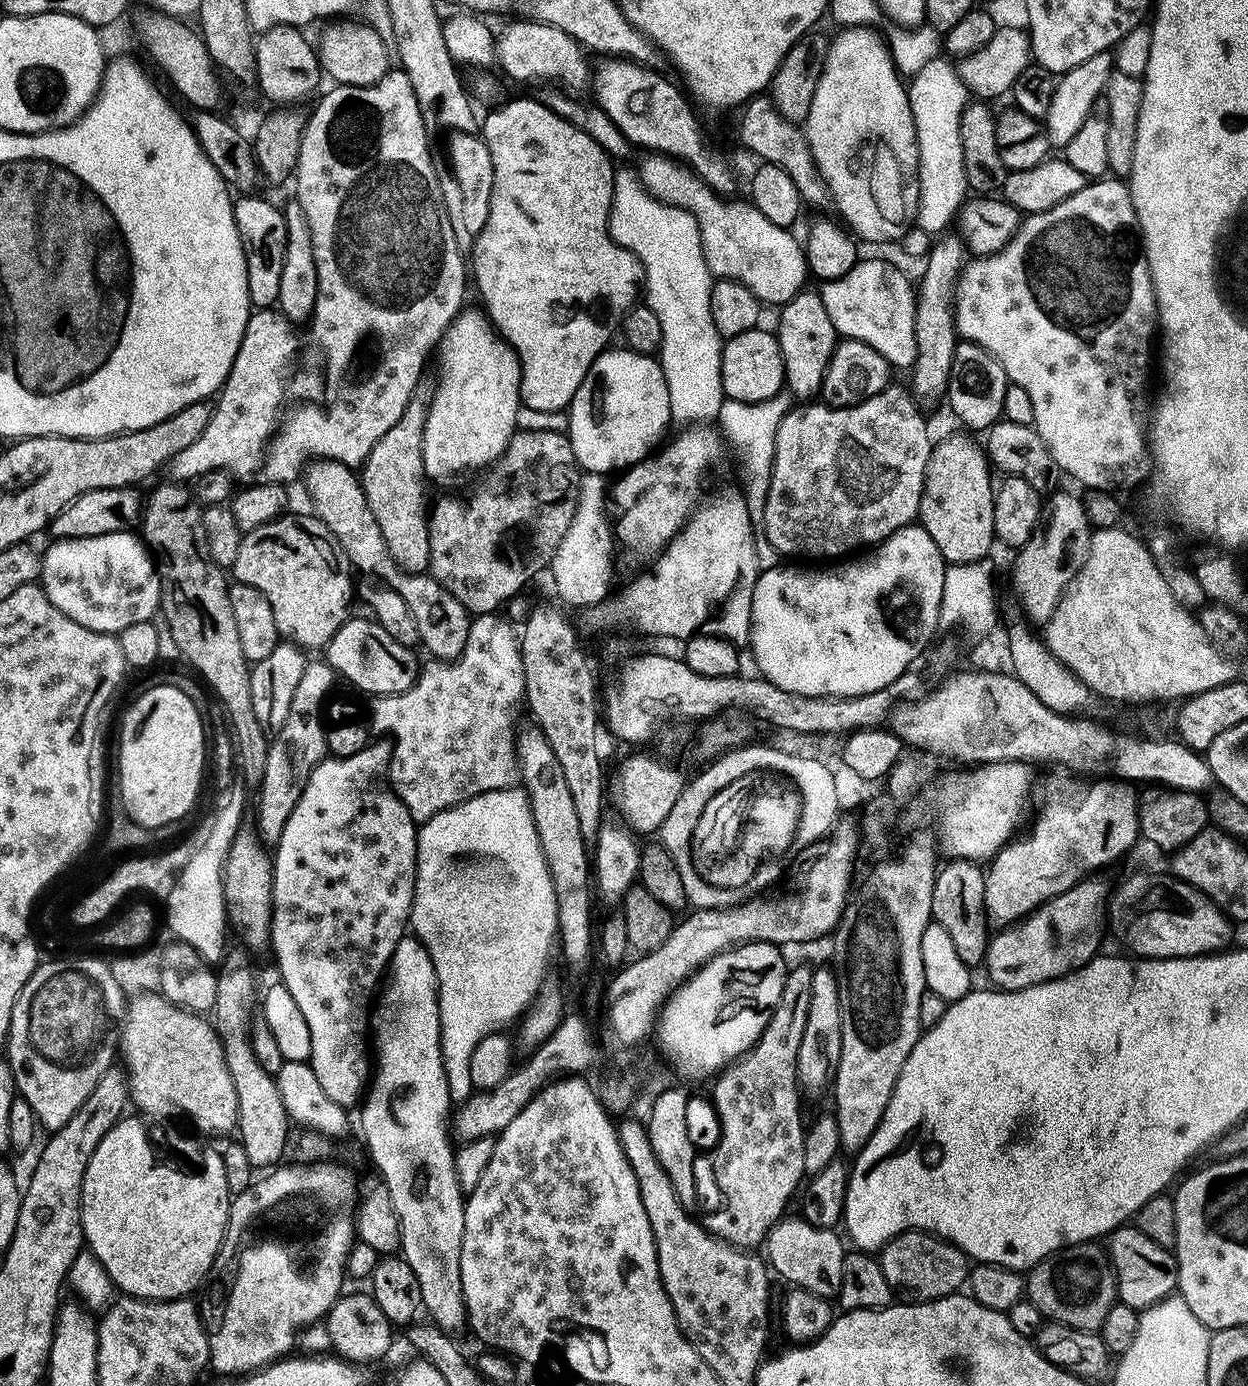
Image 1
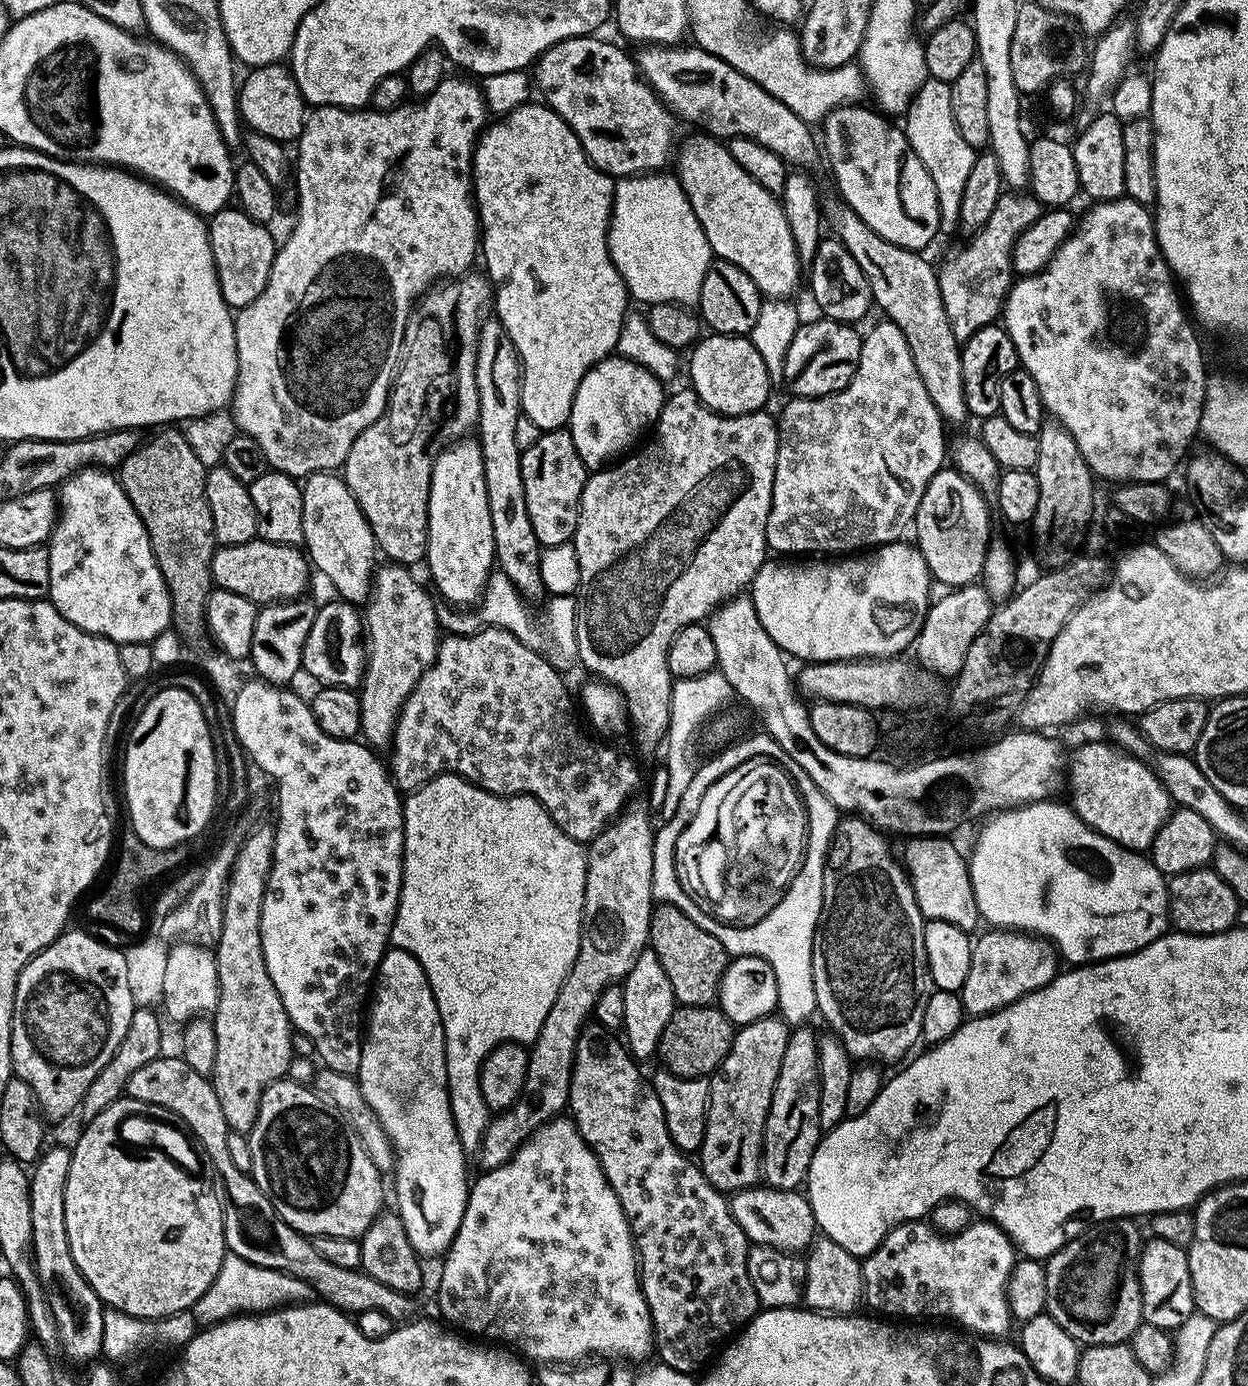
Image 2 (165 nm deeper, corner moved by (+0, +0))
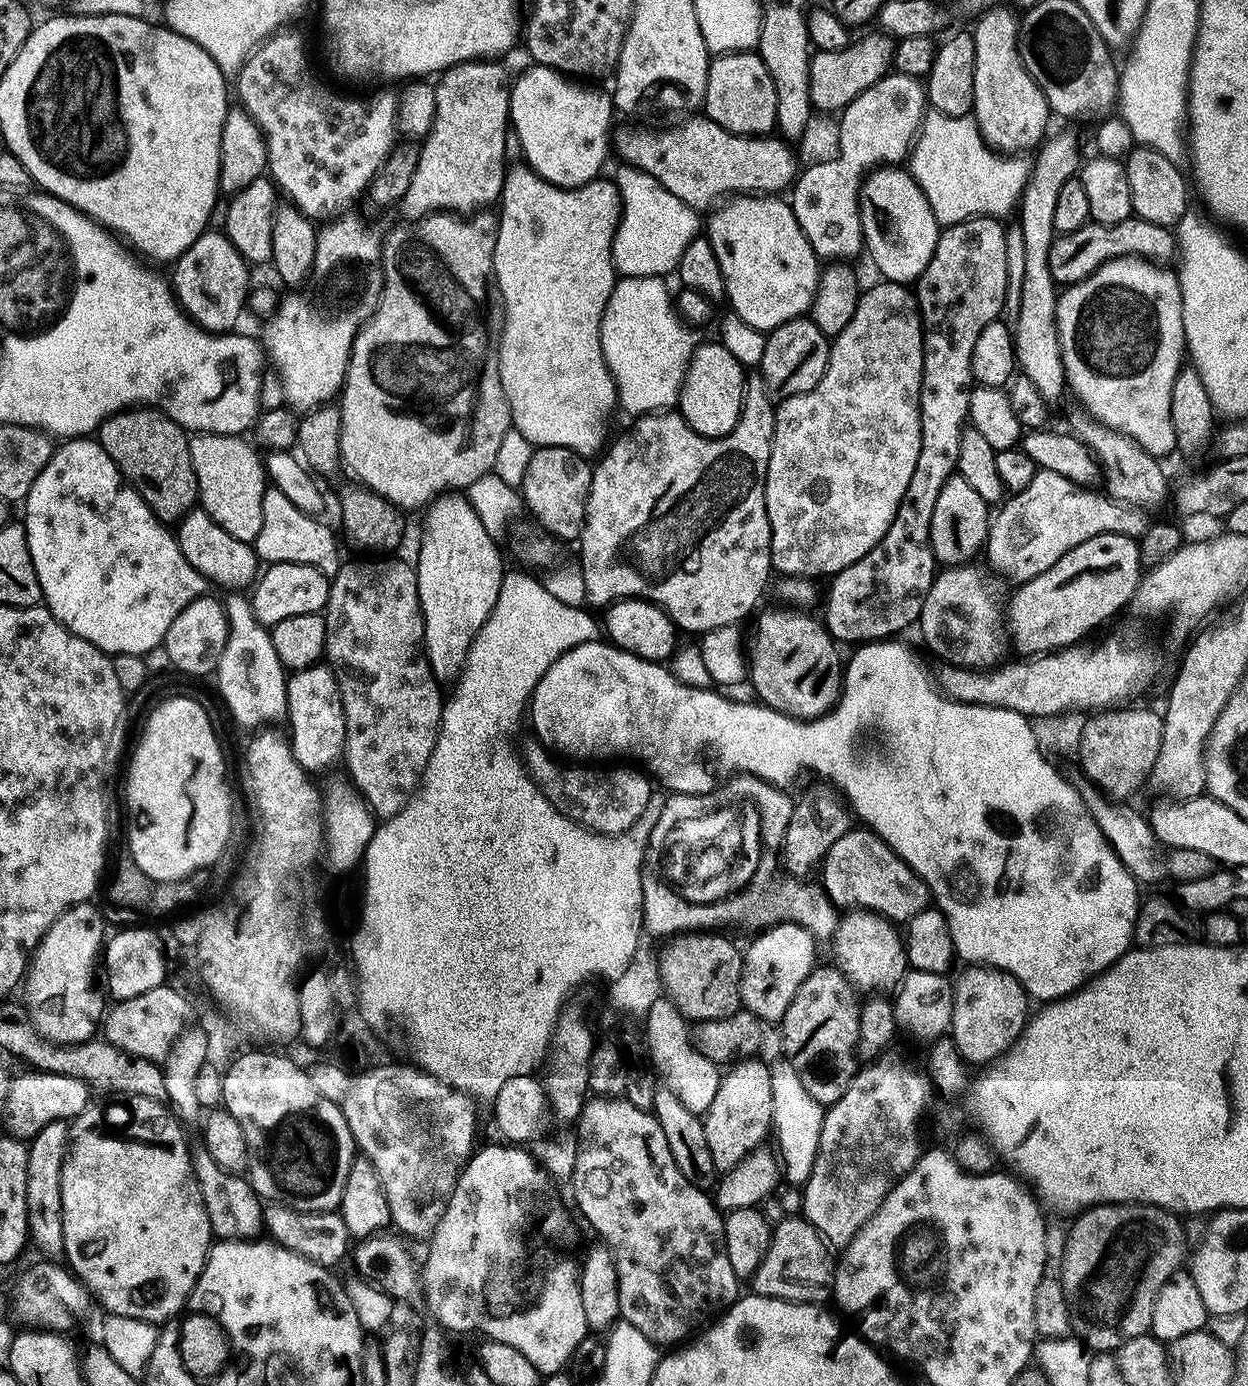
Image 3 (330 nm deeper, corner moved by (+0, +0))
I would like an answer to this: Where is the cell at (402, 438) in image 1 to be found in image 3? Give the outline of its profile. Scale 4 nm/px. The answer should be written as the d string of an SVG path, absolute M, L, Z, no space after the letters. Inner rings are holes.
M447 210L433 212L419 218L409 219L408 224L392 228L382 240L380 262L384 274L384 285L380 287L380 301L372 317L360 328L352 343L348 359L348 372L344 375L344 386L338 396L341 412L340 460L357 476L355 479L382 499L400 510L423 509L437 494L449 490L467 490L479 476L493 471L498 458L498 446L512 428L512 411L506 394L502 390L500 377L500 333L504 322L504 309L494 295L492 259L496 245L498 216L492 210L477 210L471 214L453 214Z

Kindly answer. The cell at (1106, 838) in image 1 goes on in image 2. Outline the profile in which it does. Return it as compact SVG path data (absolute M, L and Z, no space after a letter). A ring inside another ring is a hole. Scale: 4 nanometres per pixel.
M1104 738L1082 745L1073 756L1071 753L1066 764L1066 788L1072 791L1070 807L1080 815L1081 822L1090 825L1094 831L1101 832L1114 843L1121 844L1129 852L1140 854L1151 849L1154 838L1170 815L1168 792L1152 768L1145 761Z

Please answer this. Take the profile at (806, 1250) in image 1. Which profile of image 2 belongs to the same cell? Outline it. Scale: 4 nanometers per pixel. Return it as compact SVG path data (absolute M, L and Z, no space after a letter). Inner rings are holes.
M767 1186L740 1189L729 1199L731 1213L742 1227L749 1243L770 1245L780 1250L800 1252L807 1249L817 1233L816 1219L805 1193Z

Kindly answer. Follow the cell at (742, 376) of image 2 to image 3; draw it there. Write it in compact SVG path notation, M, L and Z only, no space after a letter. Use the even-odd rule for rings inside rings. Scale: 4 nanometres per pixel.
M700 342L693 351L692 360L689 362L688 369L685 372L684 384L681 386L681 392L678 401L679 415L684 417L695 432L703 436L724 436L740 421L740 410L744 407L744 390L746 387L746 368L726 350L723 344L713 342L706 344Z

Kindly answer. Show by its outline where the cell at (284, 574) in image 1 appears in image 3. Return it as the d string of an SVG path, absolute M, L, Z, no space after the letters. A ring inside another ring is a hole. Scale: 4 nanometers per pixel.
M197 506L187 512L175 525L174 535L182 550L182 558L186 558L186 562L190 562L190 566L194 566L194 570L198 570L198 574L202 574L209 585L221 584L224 588L232 588L228 590L244 590L257 579L258 557L255 547L238 538L230 538L230 534L226 534L218 522L211 520L203 508Z

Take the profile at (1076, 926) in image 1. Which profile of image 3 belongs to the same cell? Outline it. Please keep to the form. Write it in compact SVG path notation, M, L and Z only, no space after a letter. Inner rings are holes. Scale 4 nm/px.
M968 966L963 970L965 972L960 977L955 977L954 980L950 1035L952 1041L958 1046L960 1056L965 1062L969 1065L987 1066L1003 1056L1023 1032L1024 1025L1030 1019L1030 1011L1028 1012L1030 997L1026 989L1018 982L1018 978L1014 978L1009 972L1004 972L1000 968Z

